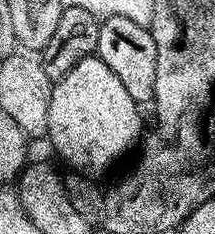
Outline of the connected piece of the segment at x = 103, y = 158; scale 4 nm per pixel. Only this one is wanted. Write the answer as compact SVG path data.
M96 54L85 57L65 73L65 77L54 80L51 96L49 97L49 121L47 122L46 138L51 139L55 151L68 163L68 168L88 176L96 177L102 171L107 171L131 146L139 135L140 104L129 97L129 92L121 85L119 80L105 61L101 61Z

